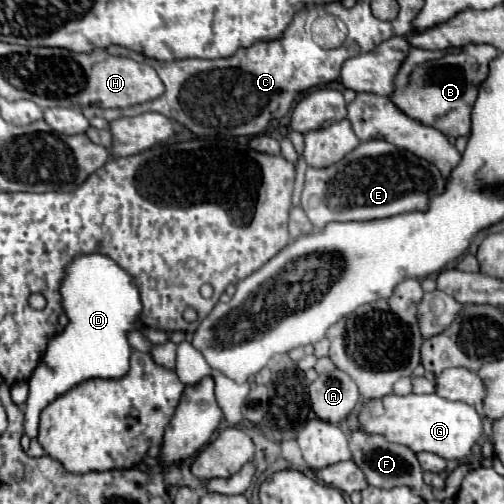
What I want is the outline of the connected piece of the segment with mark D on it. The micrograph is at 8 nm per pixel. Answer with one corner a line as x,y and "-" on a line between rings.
99,252
77,254
65,266
59,294
61,294
61,306
69,318
69,324
59,334
49,338
47,348
41,356
41,362
37,364
37,368
33,370
33,374
27,380
29,396
25,402
25,434
29,438
37,438
39,414
57,396
65,394
67,390
71,390
77,384
91,380
91,378
123,378
131,368
131,352
133,352
127,336
133,330
143,330
143,326
139,322
141,310
143,310
139,286
135,284
133,276
125,268
121,268
113,258
109,258
105,254
99,254

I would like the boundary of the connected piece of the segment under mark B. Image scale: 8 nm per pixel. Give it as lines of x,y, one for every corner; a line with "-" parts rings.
473,44
455,50
427,52
421,48
411,48
403,60
395,80
393,94
389,100
409,118
443,132
447,138
467,136
471,128
471,108
477,98
477,88
487,78
487,64
499,54
489,44

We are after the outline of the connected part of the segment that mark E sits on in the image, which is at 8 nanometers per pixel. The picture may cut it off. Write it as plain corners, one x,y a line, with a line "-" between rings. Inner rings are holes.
385,140
361,142
329,168
307,168
301,206
315,228
329,222
387,218
411,210
427,210
427,202
445,190
443,174
427,160
399,150

